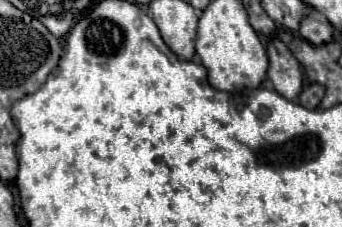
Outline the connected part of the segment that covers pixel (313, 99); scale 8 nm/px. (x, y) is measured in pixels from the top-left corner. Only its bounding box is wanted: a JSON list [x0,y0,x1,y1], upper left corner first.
[298,83,326,109]

